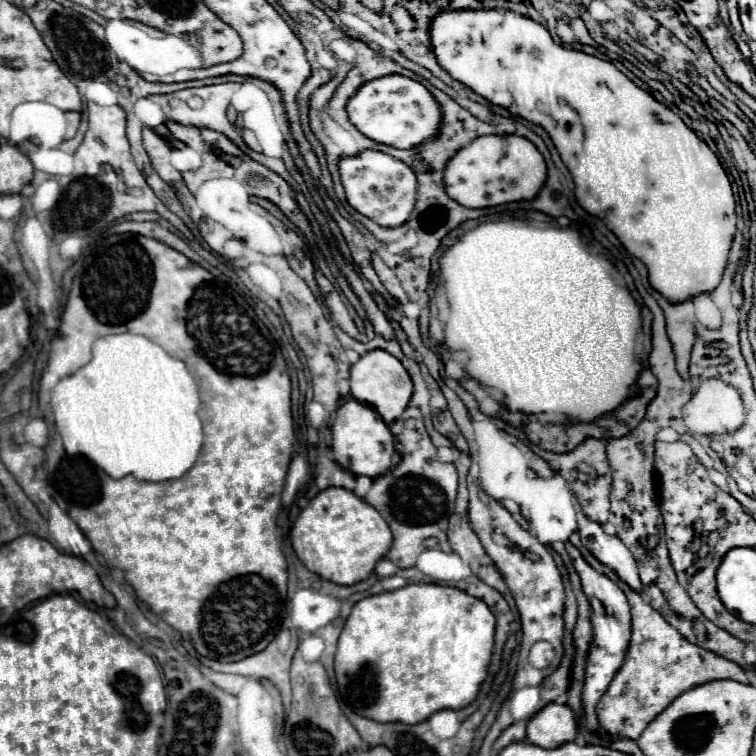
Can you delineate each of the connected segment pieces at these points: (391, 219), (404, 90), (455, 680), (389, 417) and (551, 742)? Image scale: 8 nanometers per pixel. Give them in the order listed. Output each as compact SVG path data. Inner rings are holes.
M365 149L351 157L339 157L339 175L347 195L347 203L355 211L363 213L383 227L399 227L409 219L415 207L417 179L403 161L381 151Z
M391 73L373 81L367 81L357 89L357 93L347 101L345 107L349 121L369 139L385 143L397 149L409 149L419 141L437 135L441 113L435 97L419 83L409 77Z
M413 583L413 585L405 585L397 591L387 591L383 595L367 597L353 605L353 611L347 617L345 627L339 635L339 645L337 645L337 653L335 653L335 679L337 679L339 695L357 715L373 717L373 721L381 721L381 723L401 721L407 725L415 725L415 723L429 719L433 713L437 713L441 709L463 709L475 701L475 697L481 689L481 683L487 677L487 671L491 665L491 655L493 655L493 637L495 637L495 621L493 621L493 613L489 613L489 607L483 601L477 601L477 597L471 597L465 591L455 589L455 587L443 587L443 585L433 585L433 583Z
M375 349L361 355L361 359L351 367L349 381L351 381L351 397L365 405L373 405L385 423L399 419L413 395L413 383L409 373L405 371L399 359L395 359L391 353L385 353L383 349Z
M549 703L527 723L527 741L543 747L555 749L577 737L577 719L567 705Z

